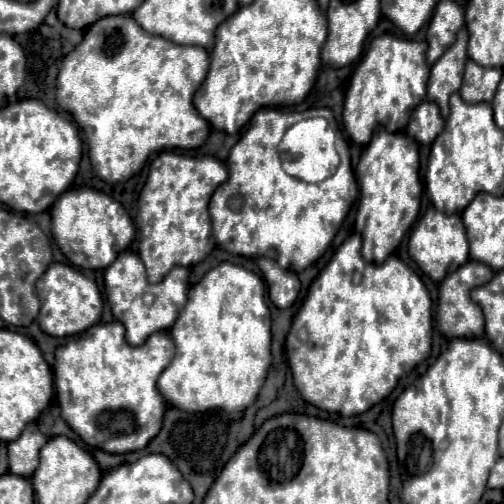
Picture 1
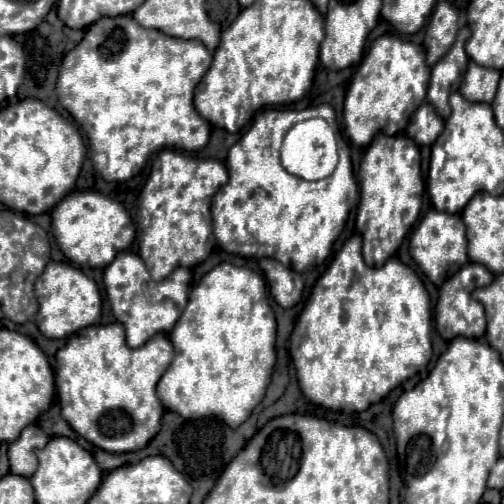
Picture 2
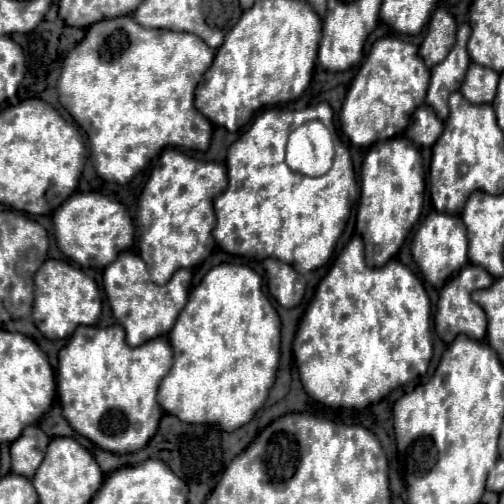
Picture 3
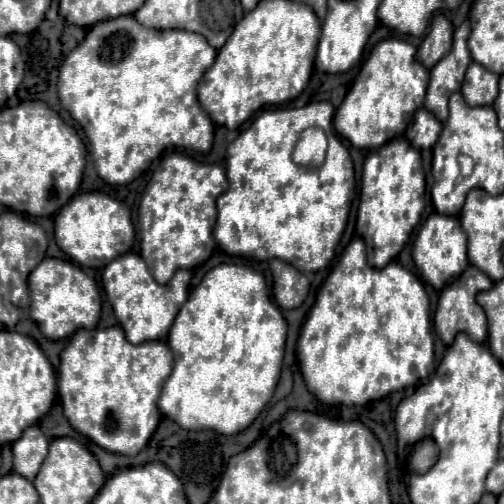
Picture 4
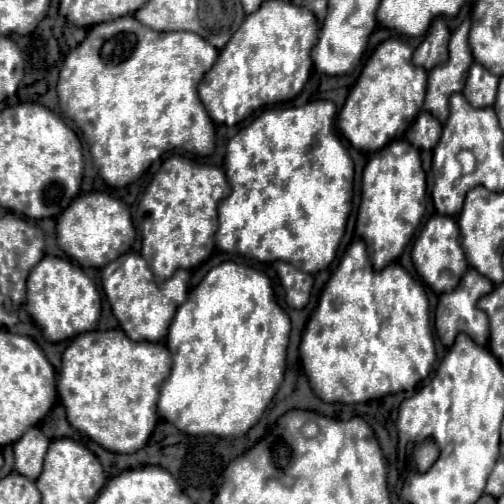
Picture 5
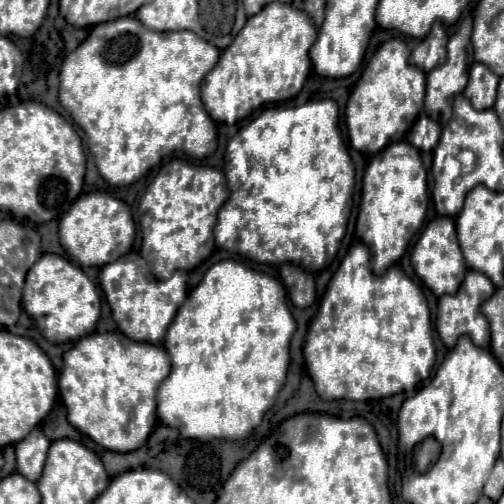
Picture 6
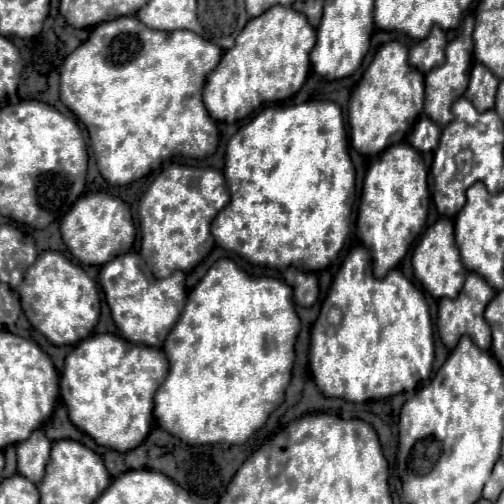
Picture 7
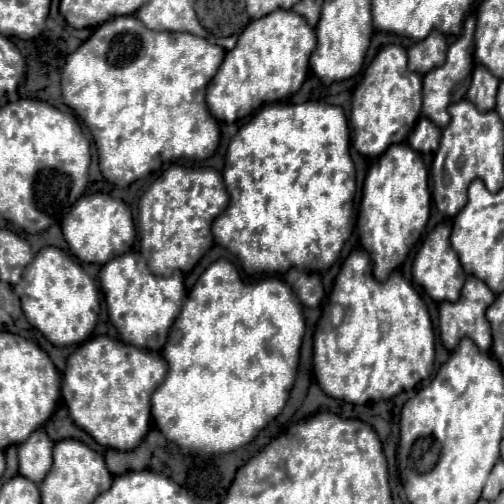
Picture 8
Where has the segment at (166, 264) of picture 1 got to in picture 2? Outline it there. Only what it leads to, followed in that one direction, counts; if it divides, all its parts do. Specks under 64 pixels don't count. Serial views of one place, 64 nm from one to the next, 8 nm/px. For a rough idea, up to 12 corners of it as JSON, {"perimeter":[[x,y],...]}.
{"perimeter":[[162,150],[140,194],[140,258],[162,282],[210,254],[218,160]]}

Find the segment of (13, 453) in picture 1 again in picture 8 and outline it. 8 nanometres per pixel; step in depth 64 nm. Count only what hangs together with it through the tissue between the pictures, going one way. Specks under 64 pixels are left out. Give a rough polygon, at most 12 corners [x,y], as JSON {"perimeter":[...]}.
{"perimeter":[[44,430],[18,446],[20,474],[42,484],[54,442]]}

